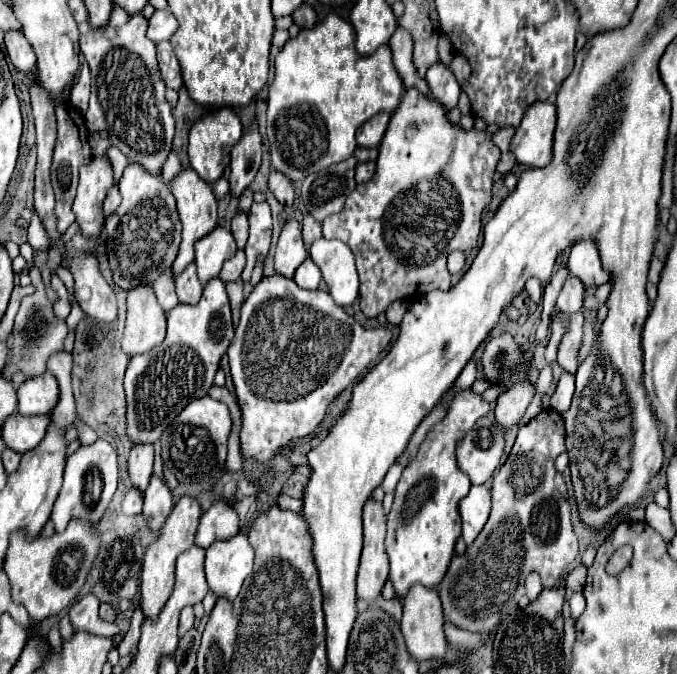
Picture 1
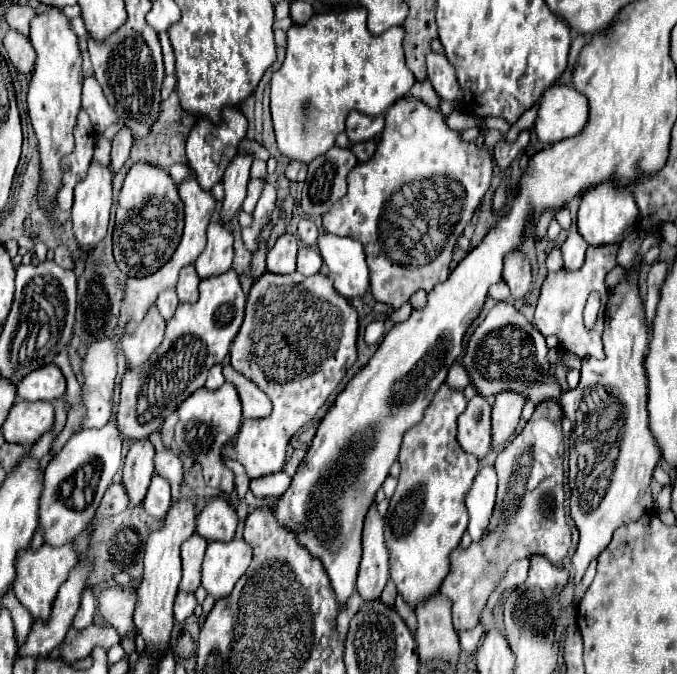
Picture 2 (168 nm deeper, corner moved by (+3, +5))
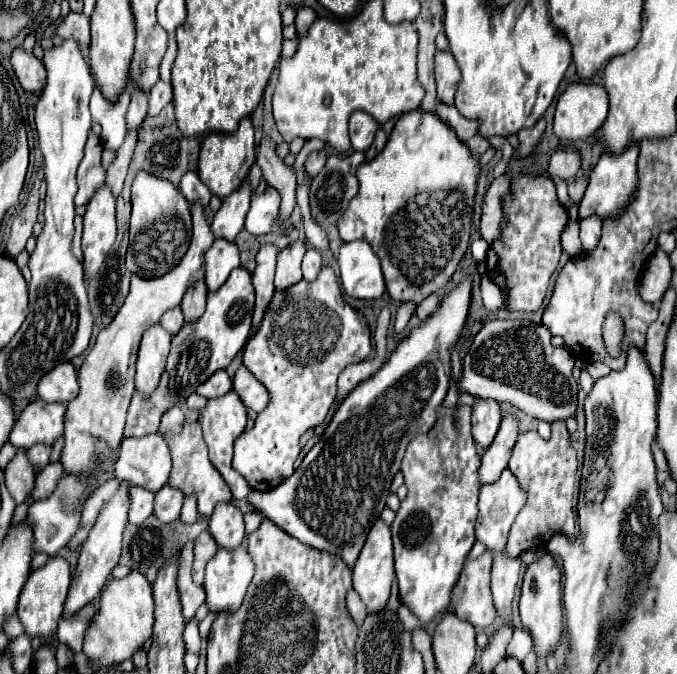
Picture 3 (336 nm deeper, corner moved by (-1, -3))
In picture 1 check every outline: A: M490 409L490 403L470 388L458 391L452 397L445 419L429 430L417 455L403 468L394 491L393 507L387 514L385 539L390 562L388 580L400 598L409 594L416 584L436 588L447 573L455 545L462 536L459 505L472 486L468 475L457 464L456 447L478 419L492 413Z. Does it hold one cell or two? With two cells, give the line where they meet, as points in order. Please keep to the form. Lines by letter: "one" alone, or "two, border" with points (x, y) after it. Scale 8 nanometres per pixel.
A: one

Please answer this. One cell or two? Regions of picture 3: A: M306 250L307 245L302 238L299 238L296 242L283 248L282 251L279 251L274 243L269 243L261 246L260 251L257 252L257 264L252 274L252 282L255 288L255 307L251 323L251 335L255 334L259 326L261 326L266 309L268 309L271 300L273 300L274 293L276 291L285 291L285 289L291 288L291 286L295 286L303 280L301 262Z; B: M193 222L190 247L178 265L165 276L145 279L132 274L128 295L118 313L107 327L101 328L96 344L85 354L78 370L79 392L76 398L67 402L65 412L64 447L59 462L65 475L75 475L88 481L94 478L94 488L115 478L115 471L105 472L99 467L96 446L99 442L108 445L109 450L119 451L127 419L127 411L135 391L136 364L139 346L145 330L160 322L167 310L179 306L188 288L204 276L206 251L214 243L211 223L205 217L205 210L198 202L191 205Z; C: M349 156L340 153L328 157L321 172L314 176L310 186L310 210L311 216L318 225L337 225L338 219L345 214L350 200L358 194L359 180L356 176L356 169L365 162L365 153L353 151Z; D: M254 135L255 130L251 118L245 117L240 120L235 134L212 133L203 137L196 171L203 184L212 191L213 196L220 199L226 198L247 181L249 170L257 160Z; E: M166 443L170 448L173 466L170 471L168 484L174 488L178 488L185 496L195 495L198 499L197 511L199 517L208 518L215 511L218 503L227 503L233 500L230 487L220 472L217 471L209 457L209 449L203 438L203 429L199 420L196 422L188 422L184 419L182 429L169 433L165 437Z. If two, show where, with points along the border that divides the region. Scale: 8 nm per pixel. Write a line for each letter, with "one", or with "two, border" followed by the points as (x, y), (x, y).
A: two, border (279, 251), (274, 271), (274, 287), (277, 290)
B: one
C: one
D: one
E: one

